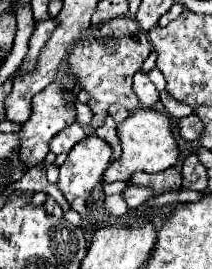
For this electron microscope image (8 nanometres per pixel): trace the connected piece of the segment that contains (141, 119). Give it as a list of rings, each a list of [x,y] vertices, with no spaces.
[[[139,109],[131,117],[127,117],[123,123],[119,123],[119,139],[121,139],[123,153],[121,153],[119,161],[113,161],[107,167],[107,171],[103,173],[105,183],[129,181],[129,177],[137,171],[143,171],[143,173],[163,171],[167,167],[173,167],[181,157],[179,145],[171,133],[169,115],[153,111],[153,109]]]

